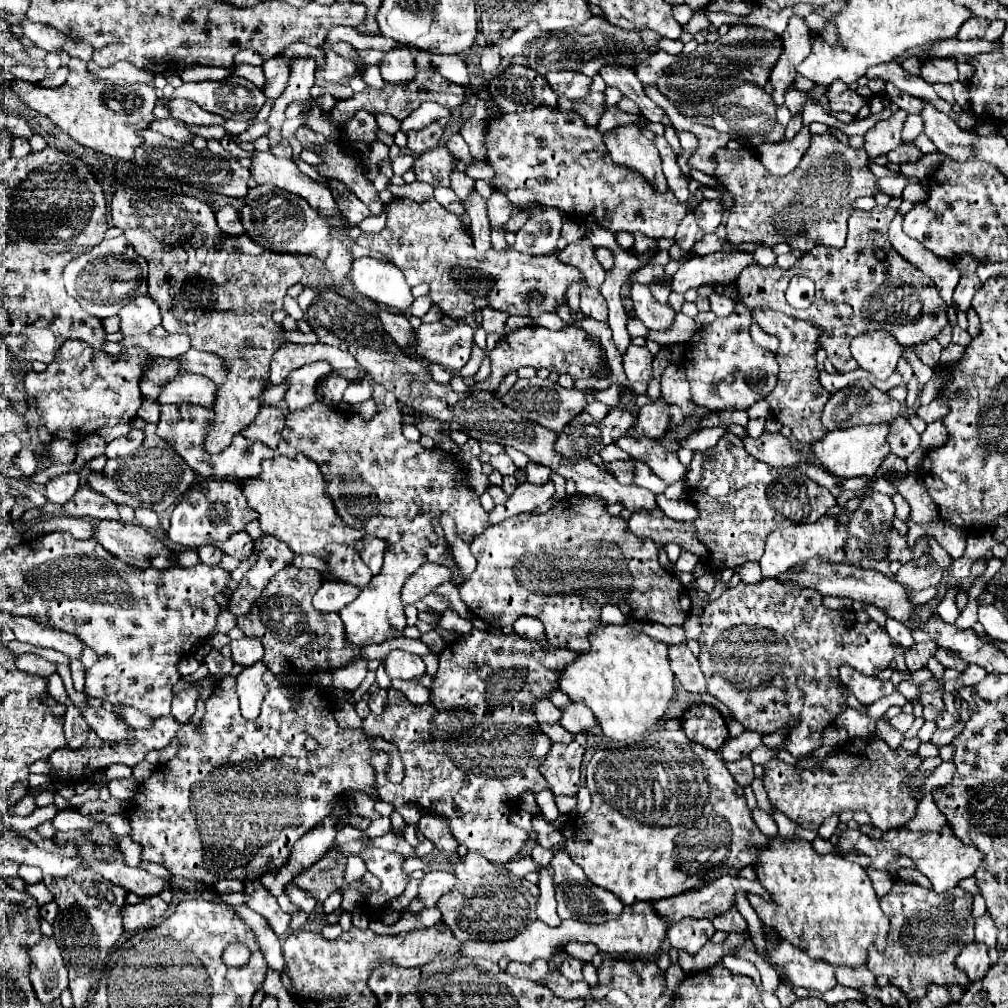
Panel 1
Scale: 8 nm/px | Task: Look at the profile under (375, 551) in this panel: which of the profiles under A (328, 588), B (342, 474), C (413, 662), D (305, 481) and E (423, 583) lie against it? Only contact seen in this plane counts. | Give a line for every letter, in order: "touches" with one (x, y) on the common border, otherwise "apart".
A: apart
B: touches (384, 552)
C: apart
D: touches (363, 543)
E: apart

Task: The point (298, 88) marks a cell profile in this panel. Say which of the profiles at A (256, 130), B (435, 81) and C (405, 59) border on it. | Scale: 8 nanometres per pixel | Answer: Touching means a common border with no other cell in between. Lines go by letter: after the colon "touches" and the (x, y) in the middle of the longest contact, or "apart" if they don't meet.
A: touches (269, 128)
B: apart
C: apart

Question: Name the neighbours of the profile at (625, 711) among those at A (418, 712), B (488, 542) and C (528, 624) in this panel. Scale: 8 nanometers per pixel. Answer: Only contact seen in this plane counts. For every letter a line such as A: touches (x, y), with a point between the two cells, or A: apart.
A: touches (563, 667)
B: touches (588, 640)
C: apart

